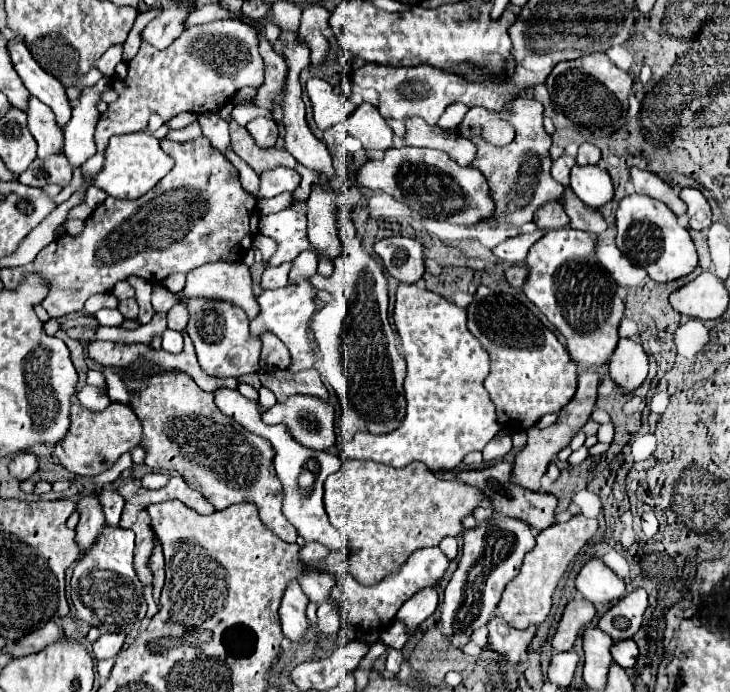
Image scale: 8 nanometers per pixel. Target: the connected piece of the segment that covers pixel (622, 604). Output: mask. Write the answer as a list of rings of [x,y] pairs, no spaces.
[[[635,589],[633,593],[619,599],[599,619],[599,629],[609,633],[613,637],[613,641],[631,639],[643,623],[645,609],[647,609],[647,591],[645,589]]]

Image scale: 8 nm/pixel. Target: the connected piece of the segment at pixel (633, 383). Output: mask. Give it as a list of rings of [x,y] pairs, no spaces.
[[[621,337],[609,363],[611,379],[623,389],[637,389],[647,377],[647,353],[629,337]]]

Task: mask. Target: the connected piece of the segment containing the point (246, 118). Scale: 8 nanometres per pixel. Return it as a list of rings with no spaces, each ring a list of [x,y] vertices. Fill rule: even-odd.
[[[239,105],[239,107],[233,107],[233,111],[231,111],[231,117],[233,117],[241,127],[245,127],[249,121],[261,115],[273,119],[273,115],[271,115],[267,109],[255,109],[255,107],[243,107],[243,105]]]

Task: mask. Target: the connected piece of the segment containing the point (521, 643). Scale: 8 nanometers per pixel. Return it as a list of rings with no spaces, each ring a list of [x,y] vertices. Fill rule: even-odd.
[[[493,617],[487,623],[489,629],[489,645],[491,649],[503,657],[507,665],[519,665],[521,659],[527,655],[527,647],[535,635],[535,627],[527,631],[519,631],[509,627],[501,617]]]

